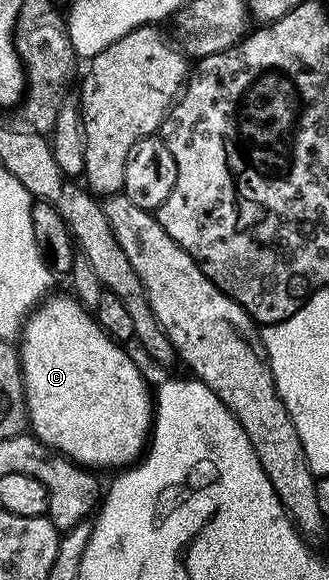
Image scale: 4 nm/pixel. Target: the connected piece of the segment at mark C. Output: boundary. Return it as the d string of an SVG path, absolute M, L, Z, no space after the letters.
M72 295L49 296L28 314L18 341L31 432L64 456L93 471L120 471L140 460L150 441L154 393L123 344L106 335L95 316Z

